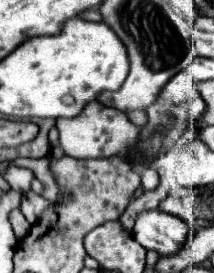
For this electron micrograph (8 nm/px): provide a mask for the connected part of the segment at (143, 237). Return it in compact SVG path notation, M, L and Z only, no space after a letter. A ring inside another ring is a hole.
M144 210L136 216L134 238L148 250L170 256L180 250L180 244L188 240L190 226L178 216L170 216L162 210Z

